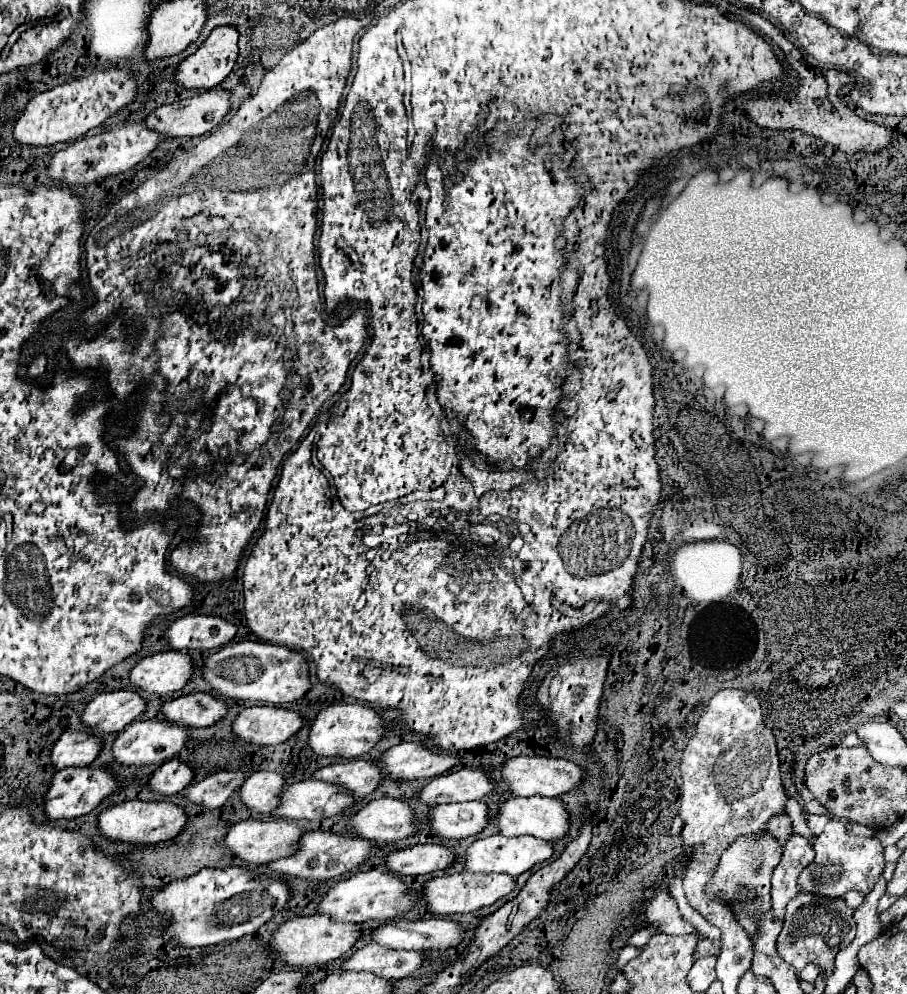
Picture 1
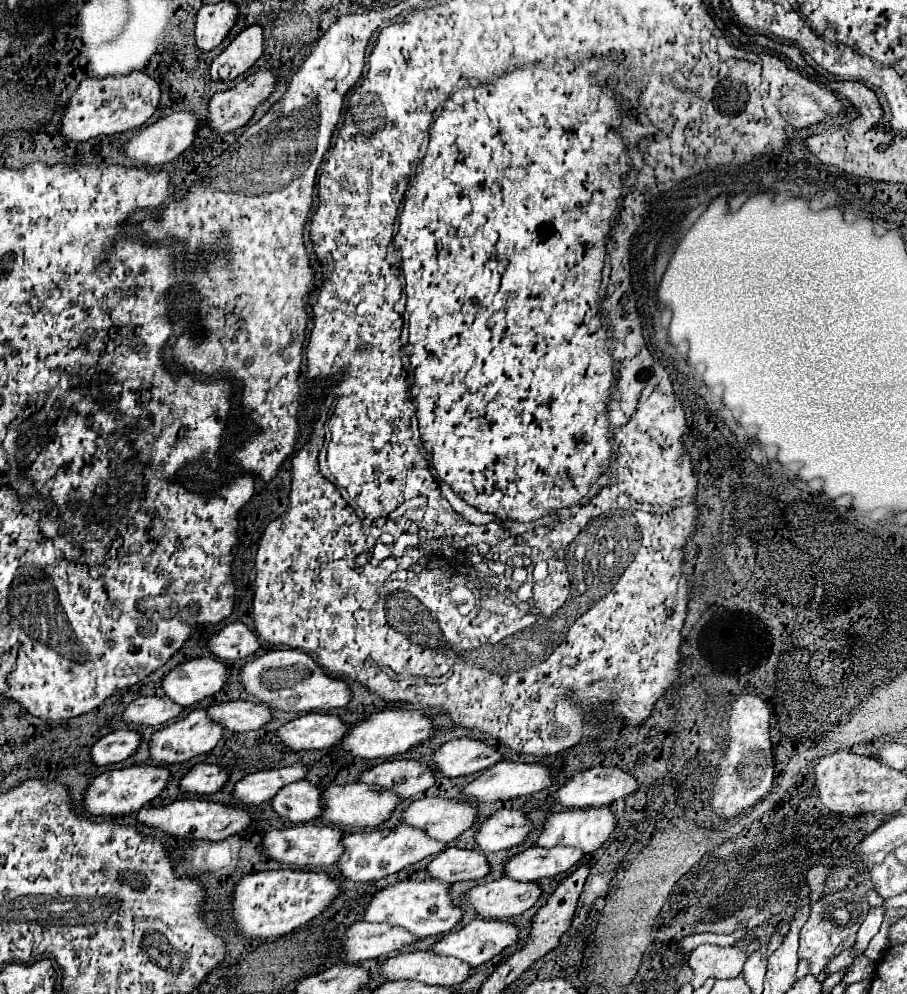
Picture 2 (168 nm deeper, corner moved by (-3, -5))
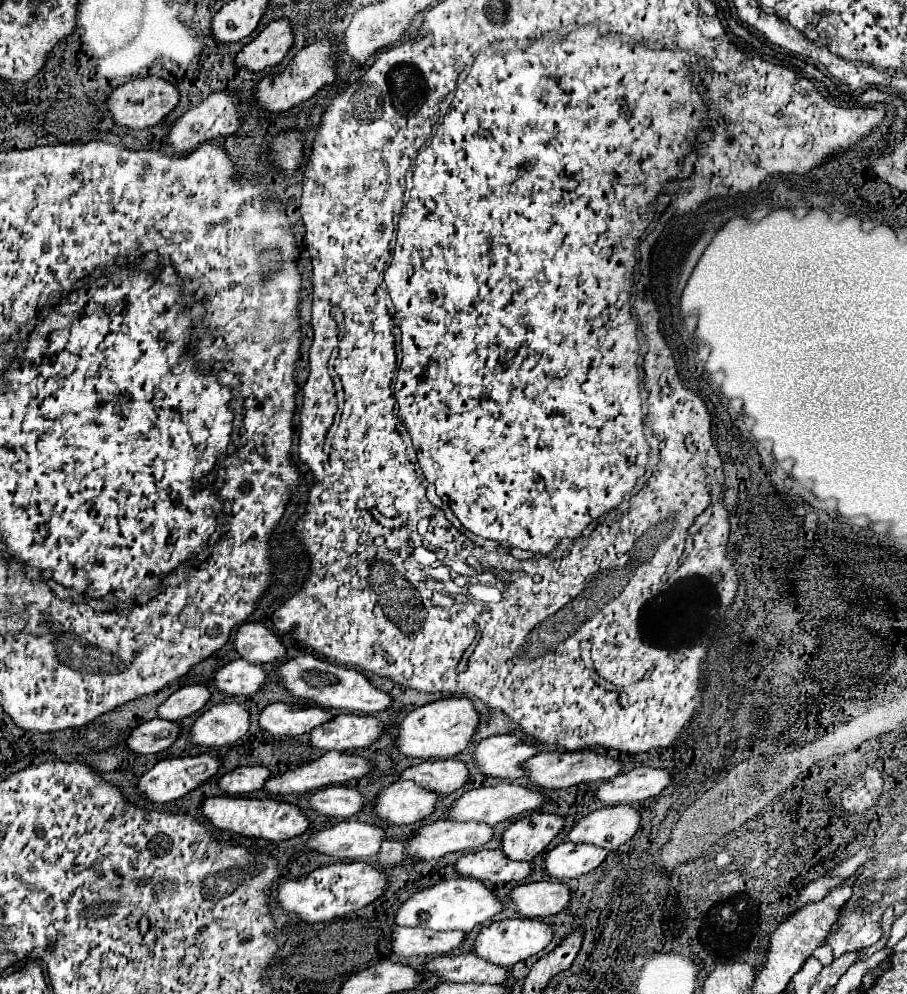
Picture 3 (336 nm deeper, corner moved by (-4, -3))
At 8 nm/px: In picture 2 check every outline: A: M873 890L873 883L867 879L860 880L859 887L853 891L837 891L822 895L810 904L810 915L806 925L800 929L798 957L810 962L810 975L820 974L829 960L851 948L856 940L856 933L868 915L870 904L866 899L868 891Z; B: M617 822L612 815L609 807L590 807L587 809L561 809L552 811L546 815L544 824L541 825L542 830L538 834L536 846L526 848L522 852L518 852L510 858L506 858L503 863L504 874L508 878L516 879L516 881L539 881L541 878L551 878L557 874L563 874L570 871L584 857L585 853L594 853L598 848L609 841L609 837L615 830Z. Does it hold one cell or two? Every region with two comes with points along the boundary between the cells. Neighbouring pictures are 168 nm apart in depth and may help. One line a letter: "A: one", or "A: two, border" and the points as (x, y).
A: one
B: two, border (536, 846), (569, 845), (578, 847), (585, 852)

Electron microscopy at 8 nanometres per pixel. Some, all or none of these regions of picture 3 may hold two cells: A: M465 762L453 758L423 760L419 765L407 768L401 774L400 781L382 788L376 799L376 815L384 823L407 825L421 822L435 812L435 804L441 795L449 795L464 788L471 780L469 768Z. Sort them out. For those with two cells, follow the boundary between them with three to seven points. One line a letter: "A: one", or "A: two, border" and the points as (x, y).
A: two, border (400, 781), (412, 780), (441, 794)

